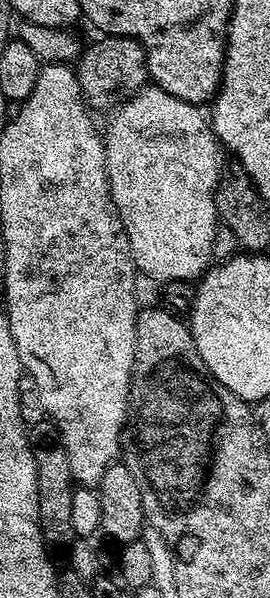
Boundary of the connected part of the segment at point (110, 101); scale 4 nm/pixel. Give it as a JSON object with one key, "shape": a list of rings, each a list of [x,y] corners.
{"shape":[[[104,35],[97,43],[83,48],[82,54],[74,67],[78,77],[80,92],[93,112],[111,112],[124,100],[141,91],[149,82],[148,62],[144,47],[137,39],[125,35]]]}

